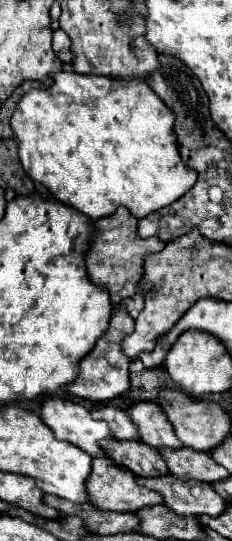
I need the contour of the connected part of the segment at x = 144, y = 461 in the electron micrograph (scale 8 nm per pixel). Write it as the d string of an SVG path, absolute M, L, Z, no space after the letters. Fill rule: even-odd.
M105 440L103 448L115 464L129 468L137 476L149 478L169 474L159 450L143 444L141 440Z

